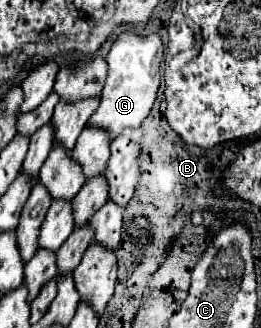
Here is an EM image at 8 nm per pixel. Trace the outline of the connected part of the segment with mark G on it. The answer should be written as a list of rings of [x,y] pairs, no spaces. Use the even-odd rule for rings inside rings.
[[[135,31],[119,33],[107,55],[109,75],[103,87],[101,103],[99,109],[93,113],[93,117],[89,119],[89,123],[107,129],[111,133],[111,139],[115,139],[125,127],[141,125],[157,99],[161,83],[161,73],[159,73],[161,59],[163,59],[163,41],[159,33],[151,35]]]

